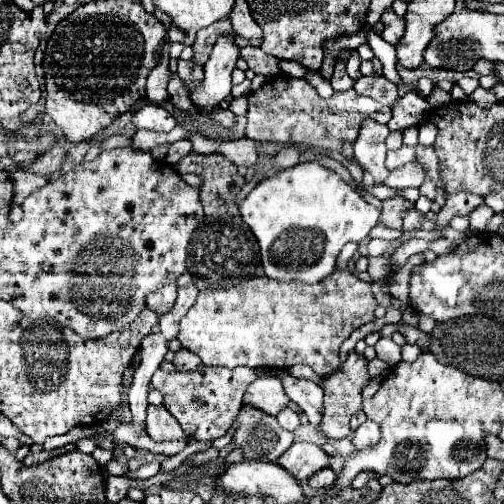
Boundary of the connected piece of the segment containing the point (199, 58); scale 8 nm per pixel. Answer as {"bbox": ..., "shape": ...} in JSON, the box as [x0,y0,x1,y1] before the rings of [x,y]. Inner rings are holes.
{"bbox":[194,17,232,65],"shape":[[[228,17],[222,19],[222,21],[212,23],[212,25],[206,27],[206,29],[200,29],[198,35],[196,35],[196,41],[194,41],[194,61],[204,65],[204,63],[208,61],[208,57],[210,57],[210,51],[212,51],[216,39],[218,39],[220,35],[228,35],[228,33],[232,33],[230,19],[228,19]]]}

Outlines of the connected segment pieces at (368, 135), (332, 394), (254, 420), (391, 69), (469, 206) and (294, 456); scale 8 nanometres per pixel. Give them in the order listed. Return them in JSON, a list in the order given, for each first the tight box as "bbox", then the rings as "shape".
[{"bbox":[354,119,390,183],"shape":[[[364,119],[360,127],[360,135],[354,143],[354,157],[362,169],[368,169],[376,183],[384,183],[388,177],[388,169],[384,165],[386,159],[386,137],[390,129],[384,123],[378,123],[374,119]]]},{"bbox":[320,351,370,439],"shape":[[[350,351],[348,353],[348,359],[346,363],[342,365],[340,371],[332,373],[324,383],[322,383],[322,389],[324,389],[324,423],[320,425],[320,431],[332,439],[342,439],[342,437],[348,437],[350,433],[350,417],[362,409],[362,387],[370,381],[368,377],[368,371],[366,371],[366,365],[368,361],[358,357],[356,351]]]},{"bbox":[232,407,294,461],"shape":[[[242,407],[236,421],[238,421],[238,429],[236,429],[232,441],[236,447],[240,447],[244,451],[246,459],[276,461],[294,443],[294,435],[290,431],[286,431],[284,427],[280,427],[276,417],[264,415],[262,411],[254,411],[252,407]]]},{"bbox":[364,25,402,85],"shape":[[[366,25],[364,29],[364,35],[366,35],[366,43],[372,47],[372,51],[374,51],[374,55],[380,59],[380,63],[382,63],[382,69],[384,69],[384,77],[386,79],[390,79],[392,83],[398,83],[398,85],[402,85],[402,79],[400,79],[400,75],[396,73],[396,49],[394,49],[394,45],[390,45],[390,43],[386,43],[376,31],[374,31],[374,27],[370,27],[370,25]]]},{"bbox":[436,193,484,233],"shape":[[[450,193],[448,199],[446,199],[446,205],[442,207],[442,211],[438,213],[438,219],[436,219],[436,231],[440,233],[440,225],[448,225],[450,219],[454,215],[468,215],[468,211],[472,211],[474,207],[482,205],[484,201],[476,195],[470,195],[470,193]]]},{"bbox":[278,443,330,481],"shape":[[[294,443],[280,459],[278,463],[288,469],[296,479],[304,481],[312,473],[328,467],[330,457],[314,443]]]}]

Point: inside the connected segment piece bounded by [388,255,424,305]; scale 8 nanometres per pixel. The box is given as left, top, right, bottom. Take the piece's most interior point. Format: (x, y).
(398, 283)

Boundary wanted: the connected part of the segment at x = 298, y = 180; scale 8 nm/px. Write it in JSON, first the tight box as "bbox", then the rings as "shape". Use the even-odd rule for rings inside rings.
{"bbox":[238,163,380,283],"shape":[[[298,163],[272,177],[266,177],[256,189],[246,195],[244,201],[240,201],[238,209],[242,221],[258,239],[264,273],[272,279],[300,279],[306,283],[316,283],[328,277],[336,267],[336,257],[342,251],[344,243],[360,243],[364,237],[368,237],[380,215],[380,211],[374,205],[366,203],[344,179],[340,179],[332,169],[320,163]]]}

